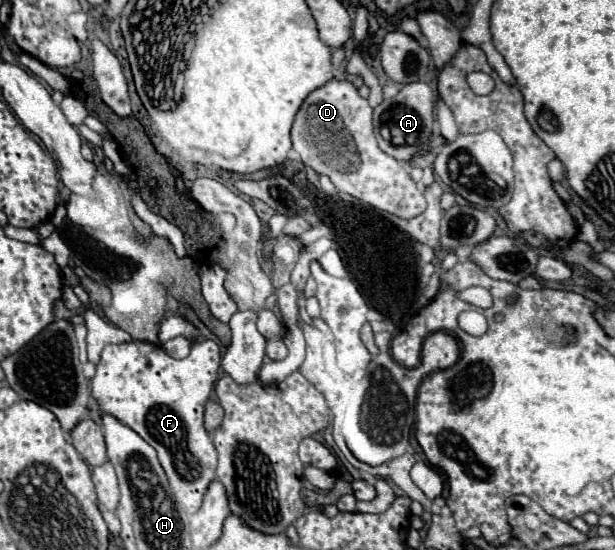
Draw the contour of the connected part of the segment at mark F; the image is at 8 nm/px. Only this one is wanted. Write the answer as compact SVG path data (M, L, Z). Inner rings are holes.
M211 339L195 343L185 359L169 357L159 345L129 341L107 345L93 377L91 393L101 411L115 415L157 451L177 503L187 513L201 507L203 495L215 479L217 451L203 427L203 411L221 375L219 367L221 349Z

